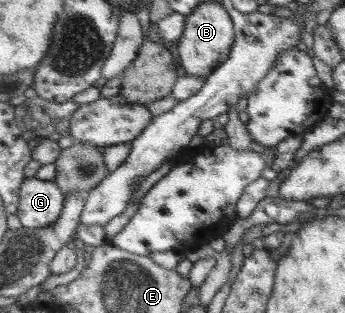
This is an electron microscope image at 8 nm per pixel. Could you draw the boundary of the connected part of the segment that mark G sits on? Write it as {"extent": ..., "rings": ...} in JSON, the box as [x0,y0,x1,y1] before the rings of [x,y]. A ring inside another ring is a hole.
{"extent":[16,176,64,230],"rings":[[[35,176],[24,178],[16,214],[23,227],[39,230],[50,227],[59,219],[63,203],[64,193],[54,180],[41,180]]]}

